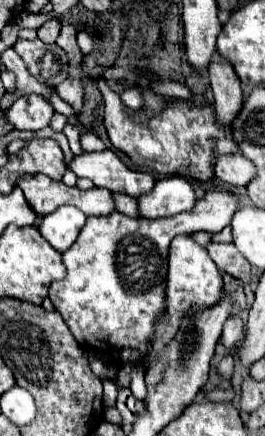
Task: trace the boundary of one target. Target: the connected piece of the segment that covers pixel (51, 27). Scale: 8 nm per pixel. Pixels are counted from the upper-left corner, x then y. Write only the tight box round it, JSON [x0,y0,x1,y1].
[38,18,62,44]

